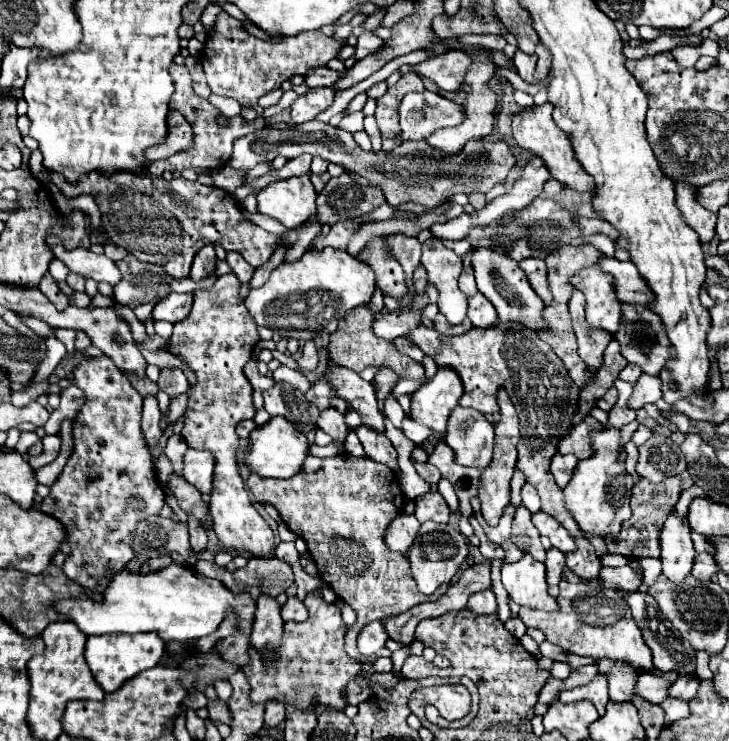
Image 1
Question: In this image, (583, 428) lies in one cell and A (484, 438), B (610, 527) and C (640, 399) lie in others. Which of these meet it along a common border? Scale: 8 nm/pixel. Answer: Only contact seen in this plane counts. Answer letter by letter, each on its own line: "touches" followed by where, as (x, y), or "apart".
A: apart
B: touches (589, 443)
C: apart

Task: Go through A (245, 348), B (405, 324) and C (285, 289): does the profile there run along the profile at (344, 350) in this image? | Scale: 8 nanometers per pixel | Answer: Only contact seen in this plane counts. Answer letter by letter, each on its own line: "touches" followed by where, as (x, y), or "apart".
A: apart
B: touches (377, 333)
C: touches (345, 313)

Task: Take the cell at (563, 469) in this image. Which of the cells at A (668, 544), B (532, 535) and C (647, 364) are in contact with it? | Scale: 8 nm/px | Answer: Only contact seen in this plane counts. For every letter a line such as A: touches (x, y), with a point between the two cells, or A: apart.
A: apart
B: apart
C: apart

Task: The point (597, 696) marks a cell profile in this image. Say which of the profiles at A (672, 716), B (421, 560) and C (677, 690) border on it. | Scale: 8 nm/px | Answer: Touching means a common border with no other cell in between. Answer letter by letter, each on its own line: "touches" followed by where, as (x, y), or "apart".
A: apart
B: apart
C: apart

